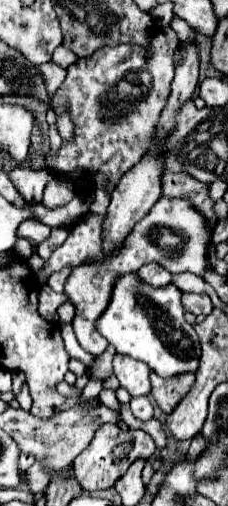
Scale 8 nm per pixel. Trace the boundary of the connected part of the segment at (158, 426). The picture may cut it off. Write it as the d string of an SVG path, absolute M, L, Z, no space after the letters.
M136 419L134 429L142 429L142 431L146 431L146 433L156 441L156 447L158 447L158 449L162 449L162 447L166 445L166 433L164 433L164 429L162 429L162 423L160 423L160 421L150 419L150 421L142 423L142 421L138 421L138 419Z

